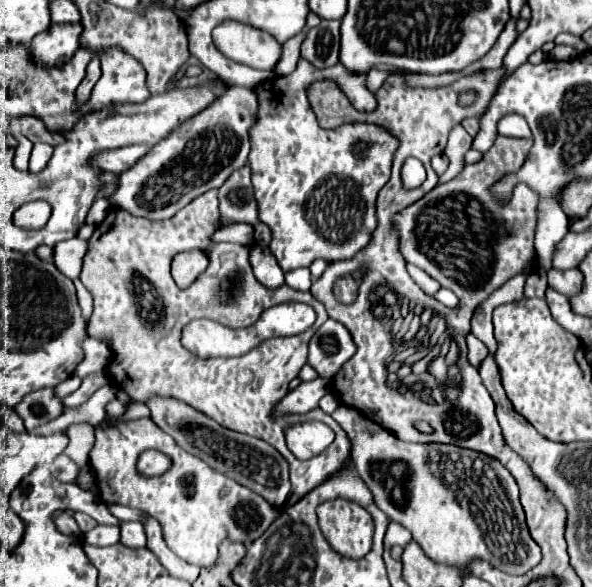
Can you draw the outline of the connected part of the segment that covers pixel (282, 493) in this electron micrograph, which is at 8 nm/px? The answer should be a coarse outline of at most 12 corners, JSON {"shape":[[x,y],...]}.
{"shape":[[177,399],[147,401],[181,449],[275,507],[289,463]]}

